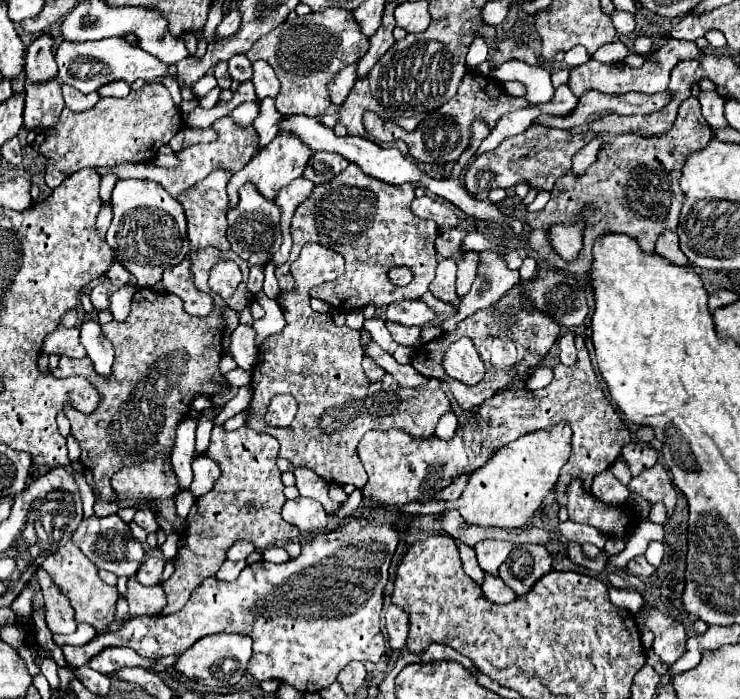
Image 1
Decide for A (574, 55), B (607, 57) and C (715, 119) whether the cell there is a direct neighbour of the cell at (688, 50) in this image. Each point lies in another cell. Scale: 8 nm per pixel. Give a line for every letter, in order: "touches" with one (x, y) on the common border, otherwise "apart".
A: touches (582, 64)
B: touches (607, 63)
C: apart

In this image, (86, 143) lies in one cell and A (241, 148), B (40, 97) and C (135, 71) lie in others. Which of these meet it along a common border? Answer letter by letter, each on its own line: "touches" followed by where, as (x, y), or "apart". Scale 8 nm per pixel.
A: touches (123, 163)
B: touches (55, 123)
C: touches (152, 81)

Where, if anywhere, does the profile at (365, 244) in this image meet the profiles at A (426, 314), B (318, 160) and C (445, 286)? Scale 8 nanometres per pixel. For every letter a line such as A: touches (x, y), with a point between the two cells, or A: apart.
A: touches (400, 300)
B: touches (334, 176)
C: touches (435, 274)

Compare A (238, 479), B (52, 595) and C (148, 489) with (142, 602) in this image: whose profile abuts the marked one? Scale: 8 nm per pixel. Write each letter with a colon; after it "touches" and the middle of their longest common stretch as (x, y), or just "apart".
A: touches (166, 597)
B: apart
C: apart

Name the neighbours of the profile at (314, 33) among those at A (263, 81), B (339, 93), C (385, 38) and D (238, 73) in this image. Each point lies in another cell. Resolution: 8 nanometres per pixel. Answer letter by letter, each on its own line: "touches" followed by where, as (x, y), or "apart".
A: touches (274, 73)
B: touches (332, 78)
C: touches (366, 50)
D: touches (248, 58)

